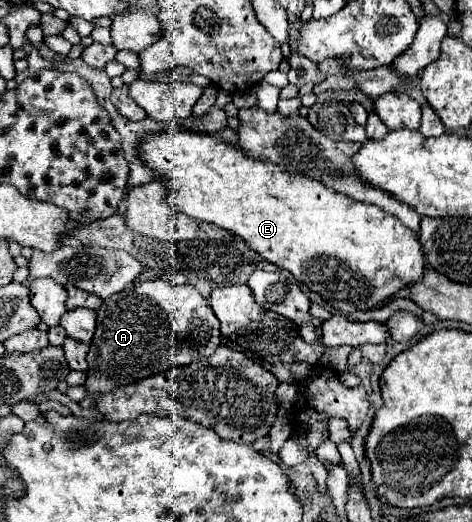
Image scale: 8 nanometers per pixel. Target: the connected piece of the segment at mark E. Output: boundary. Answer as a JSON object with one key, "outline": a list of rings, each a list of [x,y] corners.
{"outline":[[[171,126],[163,134],[155,136],[157,138],[147,138],[147,142],[139,148],[143,162],[165,174],[171,200],[179,206],[179,210],[183,210],[183,214],[217,224],[243,238],[255,252],[261,254],[261,258],[291,272],[309,290],[329,302],[331,308],[351,314],[353,310],[381,306],[383,300],[423,276],[425,258],[417,234],[411,234],[399,220],[381,208],[355,202],[307,176],[289,176],[281,166],[253,160],[245,156],[241,148],[221,142],[217,136],[183,130],[179,126]]]}

